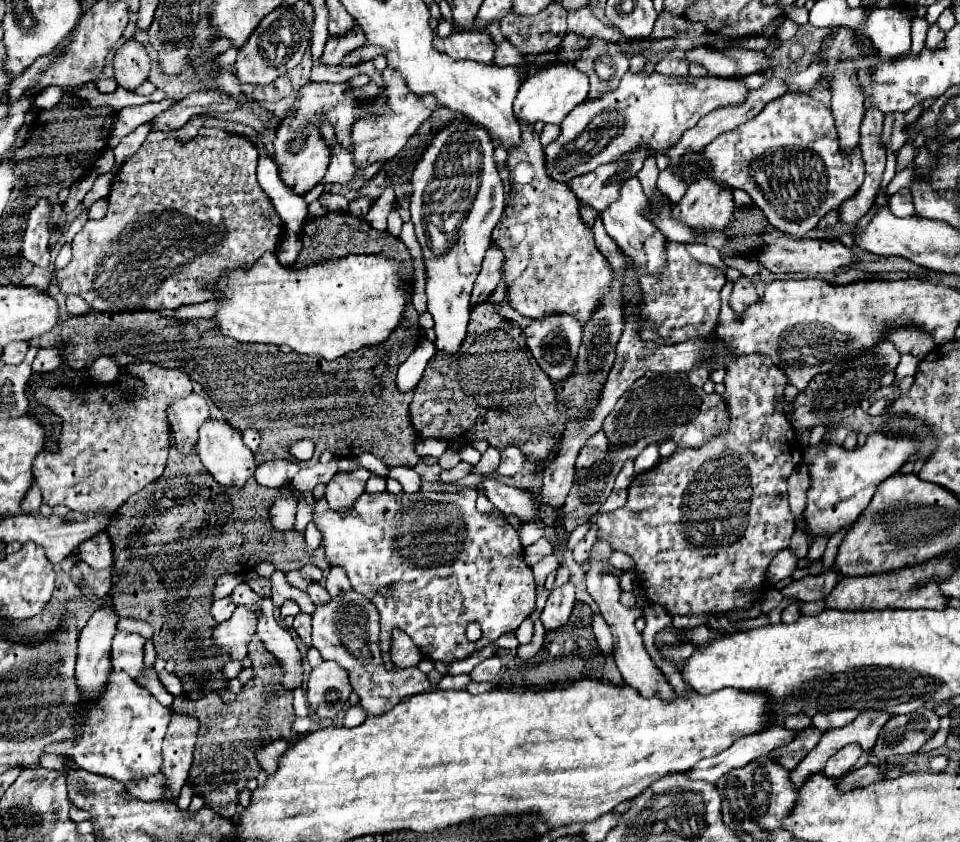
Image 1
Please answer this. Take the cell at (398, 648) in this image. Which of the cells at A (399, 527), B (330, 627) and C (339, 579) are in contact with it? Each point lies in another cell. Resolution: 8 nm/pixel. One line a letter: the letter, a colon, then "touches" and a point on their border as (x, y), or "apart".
A: touches (412, 642)
B: touches (405, 667)
C: apart

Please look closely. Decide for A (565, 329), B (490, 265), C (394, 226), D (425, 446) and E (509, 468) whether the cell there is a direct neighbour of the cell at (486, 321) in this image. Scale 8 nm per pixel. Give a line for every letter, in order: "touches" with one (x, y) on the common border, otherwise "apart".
A: touches (535, 359)
B: touches (480, 302)
C: apart
D: touches (434, 438)
E: touches (518, 446)

